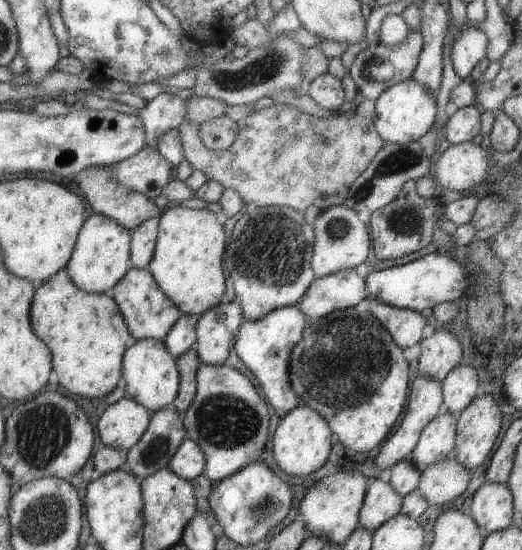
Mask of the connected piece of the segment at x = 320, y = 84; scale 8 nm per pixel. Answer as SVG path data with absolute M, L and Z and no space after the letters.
M327 72L316 76L309 81L309 91L307 95L322 108L330 112L338 109L344 102L342 84L338 78Z

